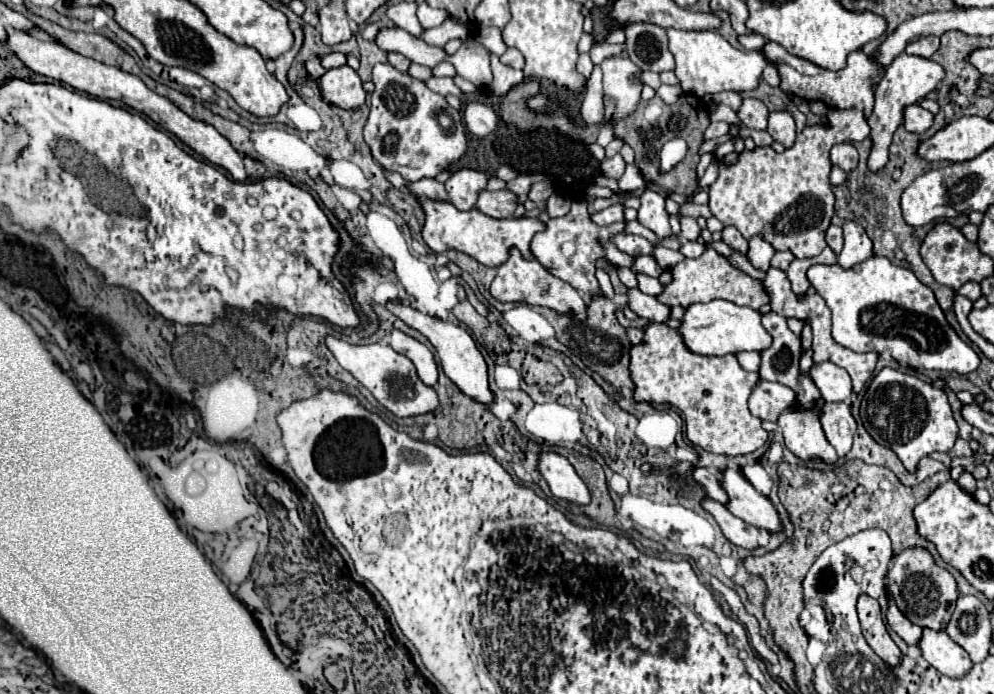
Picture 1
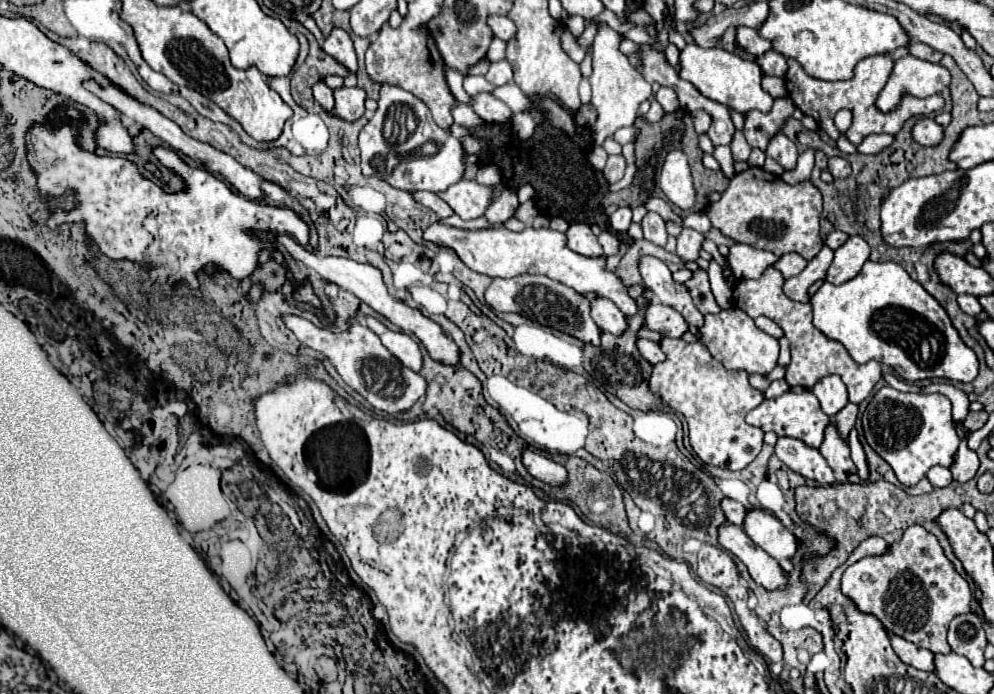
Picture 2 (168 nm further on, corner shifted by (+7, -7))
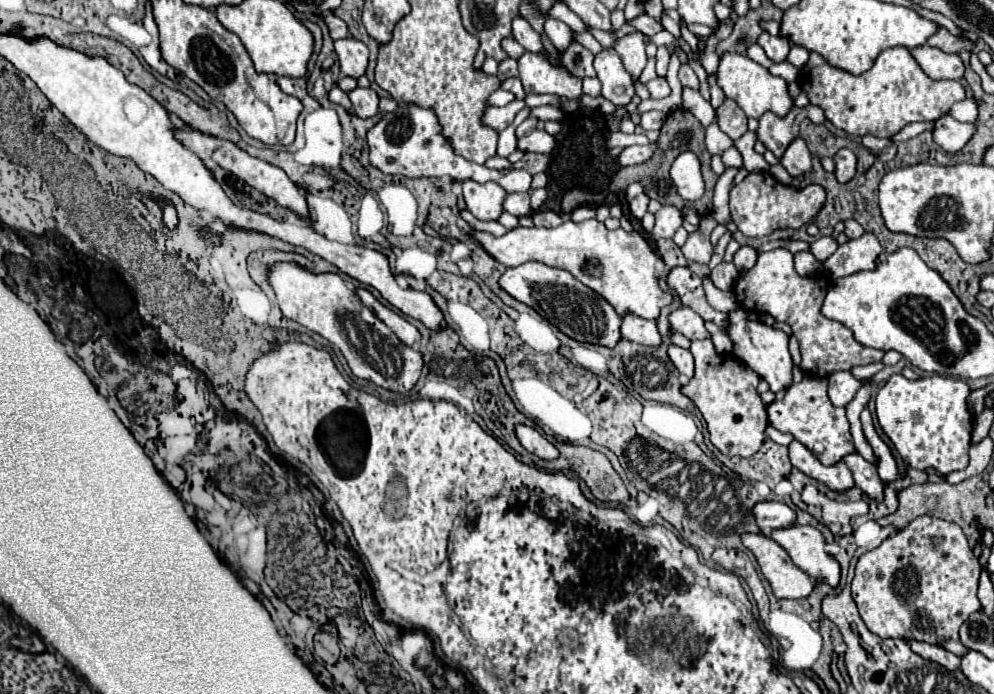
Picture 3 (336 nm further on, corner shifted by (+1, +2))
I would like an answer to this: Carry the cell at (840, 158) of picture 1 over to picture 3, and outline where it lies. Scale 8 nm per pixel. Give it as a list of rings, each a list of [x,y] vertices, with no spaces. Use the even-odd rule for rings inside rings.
[[[840,149],[834,155],[834,163],[836,163],[834,175],[840,183],[846,183],[854,177],[854,173],[856,173],[856,155],[850,149]]]

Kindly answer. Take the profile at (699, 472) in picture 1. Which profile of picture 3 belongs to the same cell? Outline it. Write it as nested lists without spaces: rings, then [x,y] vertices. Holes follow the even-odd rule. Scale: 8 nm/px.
[[[758,501],[752,507],[752,515],[762,533],[766,533],[768,529],[778,529],[796,523],[794,511],[780,501]]]

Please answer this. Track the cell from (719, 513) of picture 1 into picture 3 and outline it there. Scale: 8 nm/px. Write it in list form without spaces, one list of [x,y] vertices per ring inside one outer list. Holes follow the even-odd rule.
[[[742,533],[740,539],[744,547],[754,553],[760,571],[772,585],[776,597],[802,599],[810,595],[814,581],[790,561],[788,553],[776,541],[762,533]]]

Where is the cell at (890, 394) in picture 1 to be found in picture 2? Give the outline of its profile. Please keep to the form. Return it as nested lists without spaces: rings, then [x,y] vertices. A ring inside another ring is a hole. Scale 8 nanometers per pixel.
[[[882,386],[870,400],[862,428],[868,444],[892,466],[904,486],[914,486],[932,466],[950,468],[960,438],[950,416],[950,400],[944,394],[908,394]]]

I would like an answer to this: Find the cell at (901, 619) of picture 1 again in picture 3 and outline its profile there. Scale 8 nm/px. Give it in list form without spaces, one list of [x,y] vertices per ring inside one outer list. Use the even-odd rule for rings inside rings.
[[[908,641],[908,643],[910,643],[910,649],[916,655],[920,655],[928,661],[934,661],[934,663],[950,669],[950,671],[954,671],[960,665],[960,657],[956,657],[954,653],[942,649],[940,645],[932,645],[932,643],[924,643],[924,641]]]

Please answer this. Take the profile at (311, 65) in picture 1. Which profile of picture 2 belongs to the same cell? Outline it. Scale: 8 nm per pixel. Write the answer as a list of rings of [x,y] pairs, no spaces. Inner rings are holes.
[[[318,82],[318,84],[314,86],[314,98],[316,98],[316,102],[318,102],[326,112],[332,112],[332,110],[334,110],[332,90],[330,90],[324,82]]]

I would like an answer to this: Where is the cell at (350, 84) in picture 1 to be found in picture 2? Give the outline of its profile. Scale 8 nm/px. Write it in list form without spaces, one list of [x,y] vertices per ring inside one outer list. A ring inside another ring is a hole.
[[[340,88],[334,92],[336,98],[336,108],[334,114],[342,120],[354,122],[364,114],[364,100],[366,100],[366,92],[362,88]]]

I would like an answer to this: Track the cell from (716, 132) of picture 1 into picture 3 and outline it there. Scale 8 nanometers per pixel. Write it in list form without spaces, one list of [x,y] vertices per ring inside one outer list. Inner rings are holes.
[[[724,99],[724,103],[716,109],[716,115],[718,115],[718,127],[734,141],[746,133],[748,129],[746,115],[742,113],[742,109],[738,109],[736,101]]]

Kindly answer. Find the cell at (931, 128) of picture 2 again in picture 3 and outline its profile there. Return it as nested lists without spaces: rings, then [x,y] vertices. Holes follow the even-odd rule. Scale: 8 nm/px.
[[[942,115],[934,121],[934,143],[938,143],[946,153],[960,151],[966,141],[972,137],[974,125],[972,123],[960,123],[954,121],[950,115]]]

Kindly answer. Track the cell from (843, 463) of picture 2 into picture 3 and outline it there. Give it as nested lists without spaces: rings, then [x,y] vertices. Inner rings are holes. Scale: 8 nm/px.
[[[850,453],[850,455],[846,455],[842,461],[850,467],[856,485],[858,485],[868,497],[872,497],[872,499],[876,499],[876,501],[882,501],[884,483],[880,481],[880,477],[878,477],[878,473],[876,473],[876,467],[874,467],[870,461],[866,461],[864,457],[860,457],[858,453]]]

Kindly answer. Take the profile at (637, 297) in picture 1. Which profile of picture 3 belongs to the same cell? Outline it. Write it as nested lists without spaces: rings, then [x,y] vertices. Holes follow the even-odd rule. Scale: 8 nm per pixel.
[[[682,305],[680,309],[672,311],[668,315],[668,321],[670,321],[672,331],[682,333],[690,341],[692,339],[706,339],[706,337],[710,337],[708,331],[704,329],[704,319],[698,313],[694,313],[690,307],[684,307]]]

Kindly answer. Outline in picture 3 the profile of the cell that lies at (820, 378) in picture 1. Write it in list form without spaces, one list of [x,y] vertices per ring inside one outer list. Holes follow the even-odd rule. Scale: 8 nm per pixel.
[[[836,371],[828,377],[828,397],[836,407],[846,407],[854,399],[860,385],[862,383],[850,371]]]

